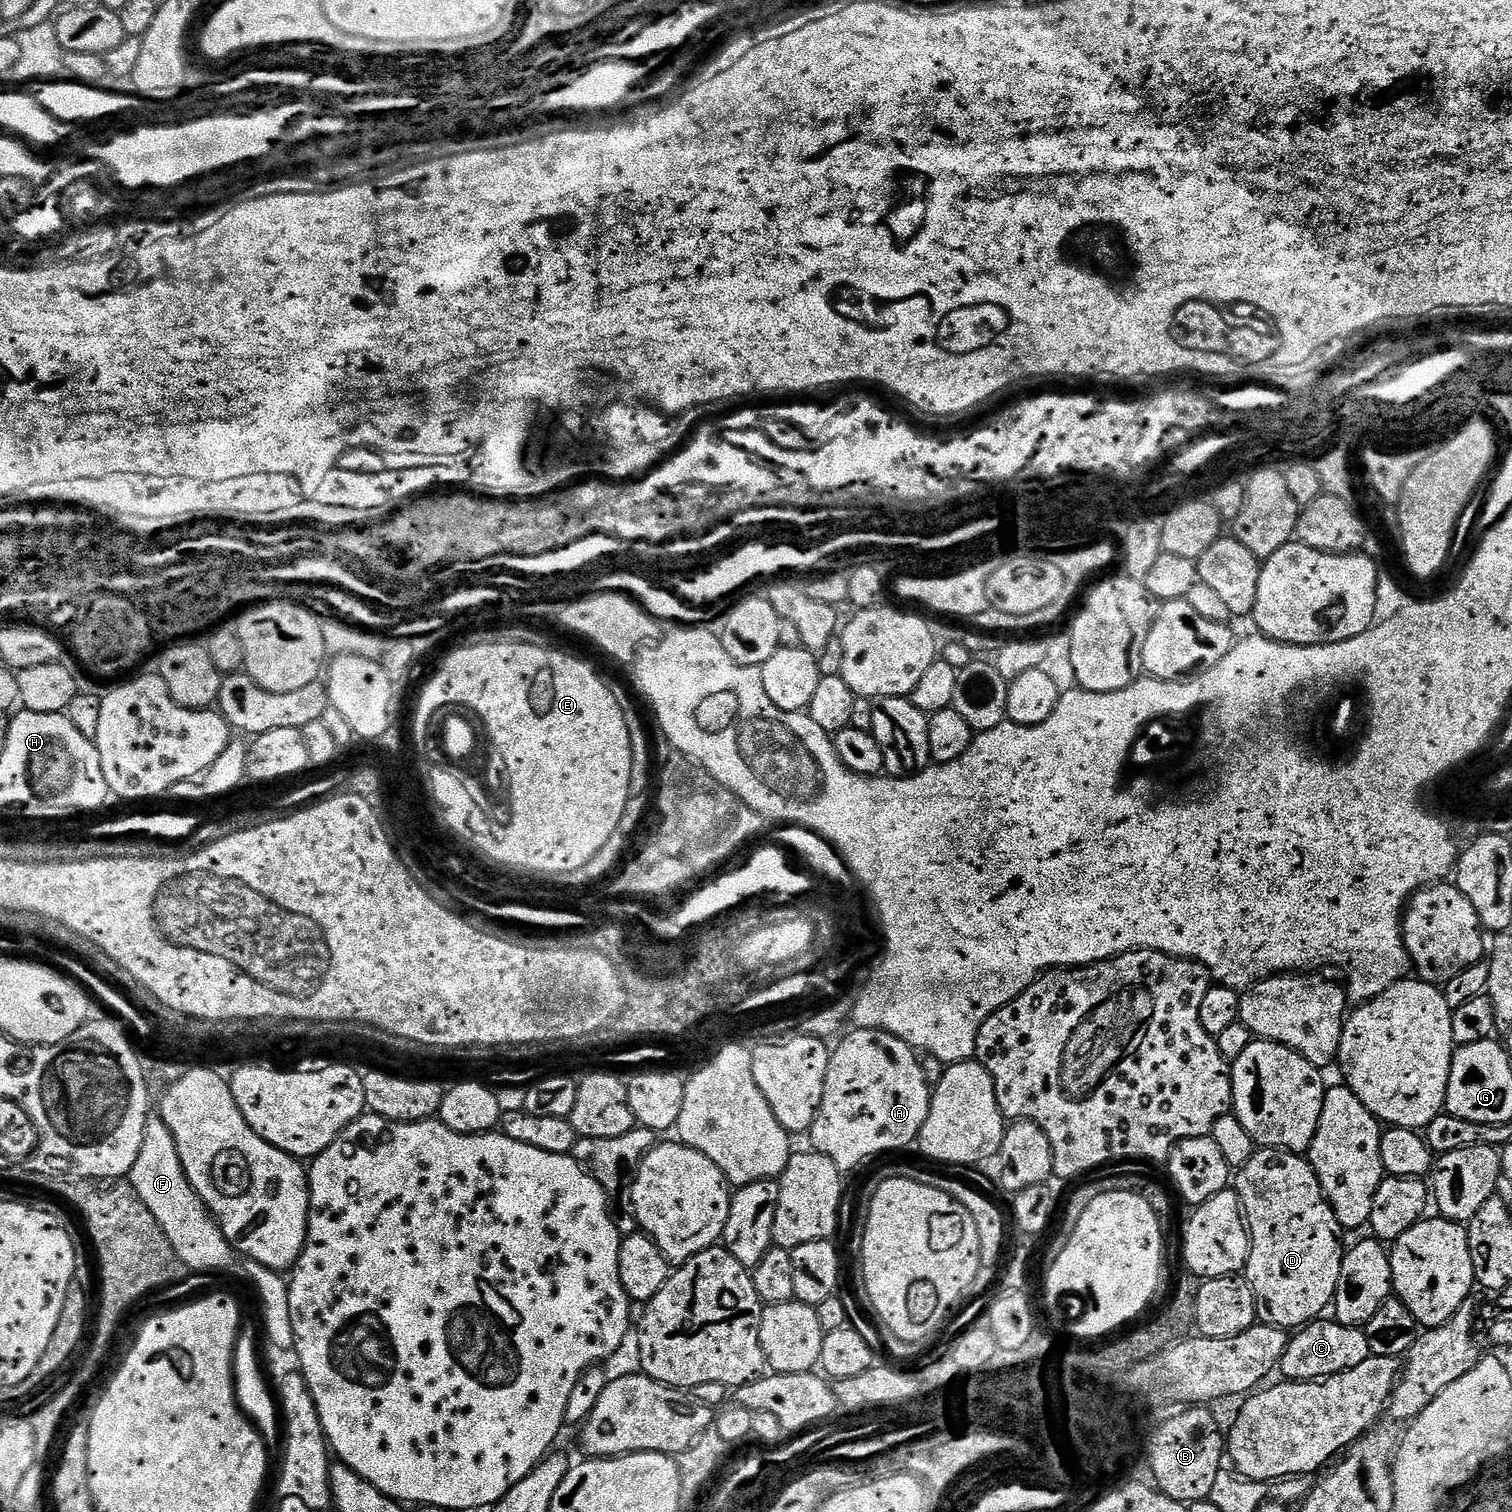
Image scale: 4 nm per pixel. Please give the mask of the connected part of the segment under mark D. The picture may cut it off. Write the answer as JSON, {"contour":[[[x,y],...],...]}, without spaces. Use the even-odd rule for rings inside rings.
{"contour":[[[1260,1148],[1250,1162],[1243,1164],[1235,1173],[1234,1191],[1240,1196],[1244,1218],[1248,1221],[1248,1237],[1252,1239],[1246,1279],[1254,1290],[1257,1321],[1285,1330],[1299,1330],[1321,1319],[1336,1299],[1346,1244],[1340,1241],[1340,1223],[1338,1218],[1334,1218],[1334,1210],[1325,1198],[1311,1164],[1295,1152],[1286,1152],[1282,1148]]]}

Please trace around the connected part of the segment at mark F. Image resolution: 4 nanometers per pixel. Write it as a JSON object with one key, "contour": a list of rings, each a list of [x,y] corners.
{"contour":[[[158,1114],[148,1117],[142,1150],[138,1150],[138,1162],[134,1162],[132,1167],[130,1183],[138,1198],[146,1202],[146,1210],[158,1218],[158,1226],[162,1226],[166,1238],[170,1238],[170,1246],[174,1246],[176,1256],[185,1269],[192,1268],[188,1270],[196,1274],[216,1274],[219,1268],[231,1266],[234,1249],[190,1186],[186,1170],[182,1170],[182,1158],[178,1158],[174,1134],[170,1134],[170,1126],[166,1126]]]}

